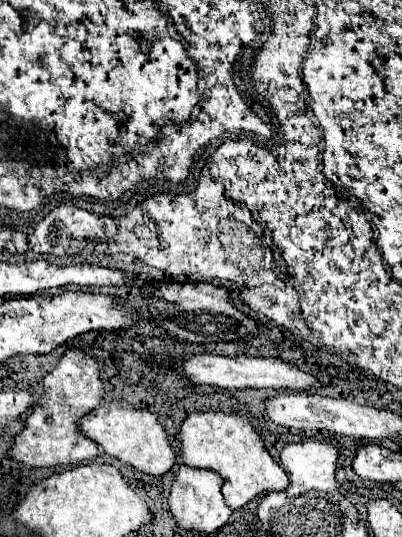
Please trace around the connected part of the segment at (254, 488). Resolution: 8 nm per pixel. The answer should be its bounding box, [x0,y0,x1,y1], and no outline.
[176,413,288,509]

